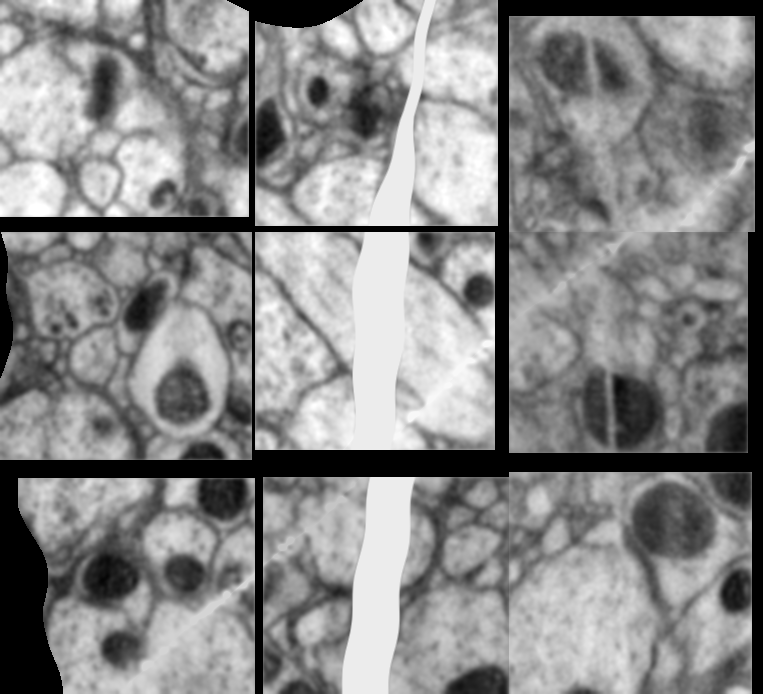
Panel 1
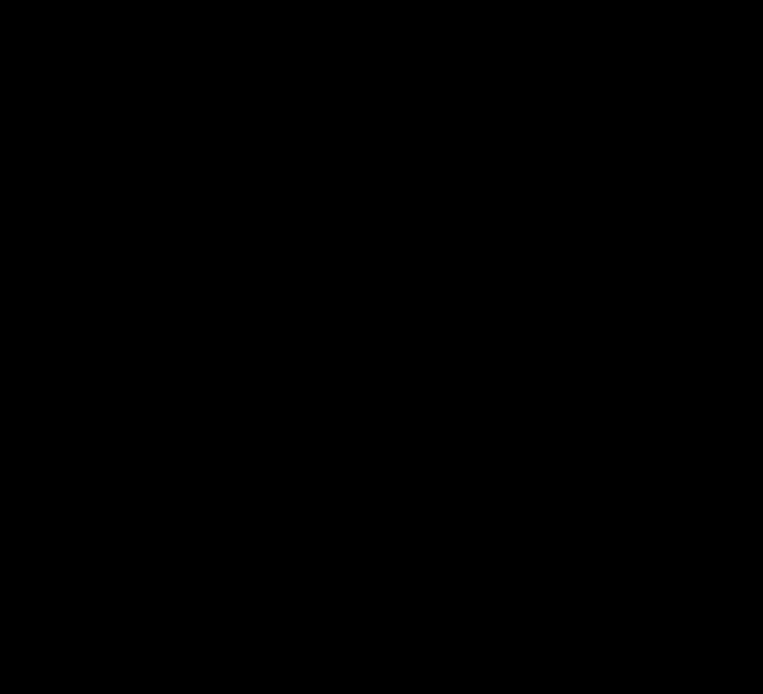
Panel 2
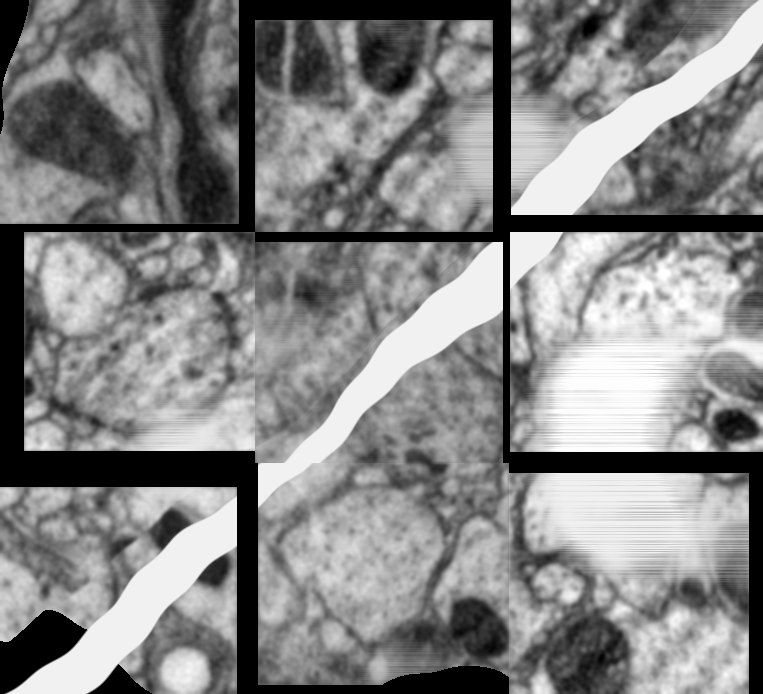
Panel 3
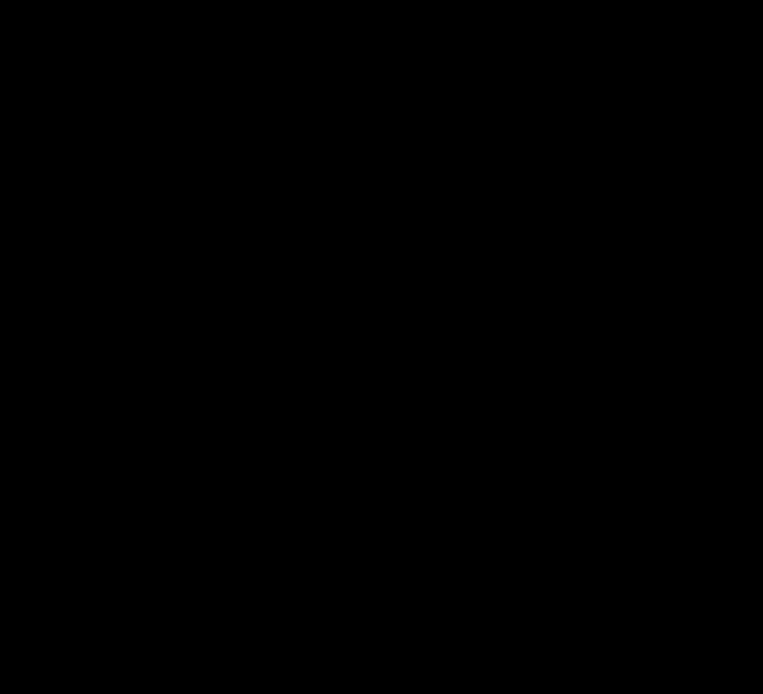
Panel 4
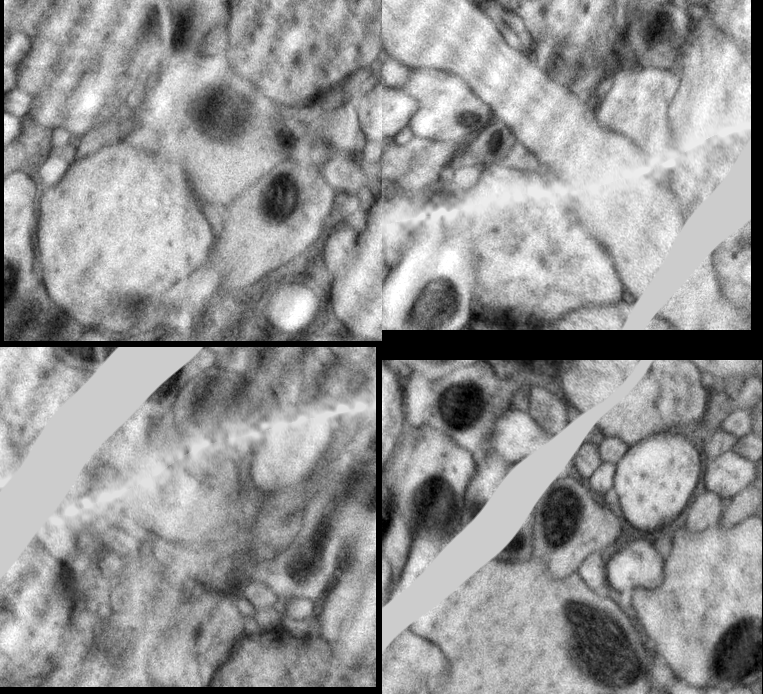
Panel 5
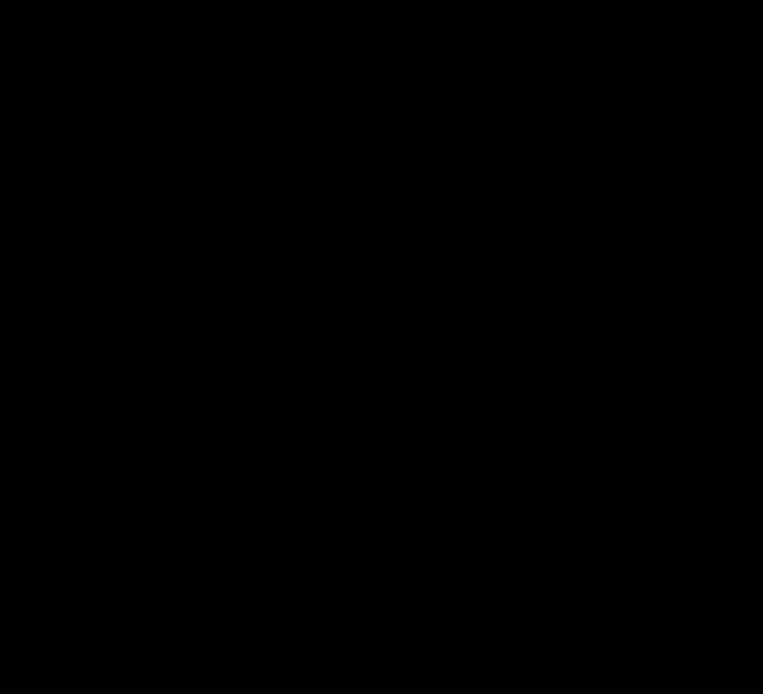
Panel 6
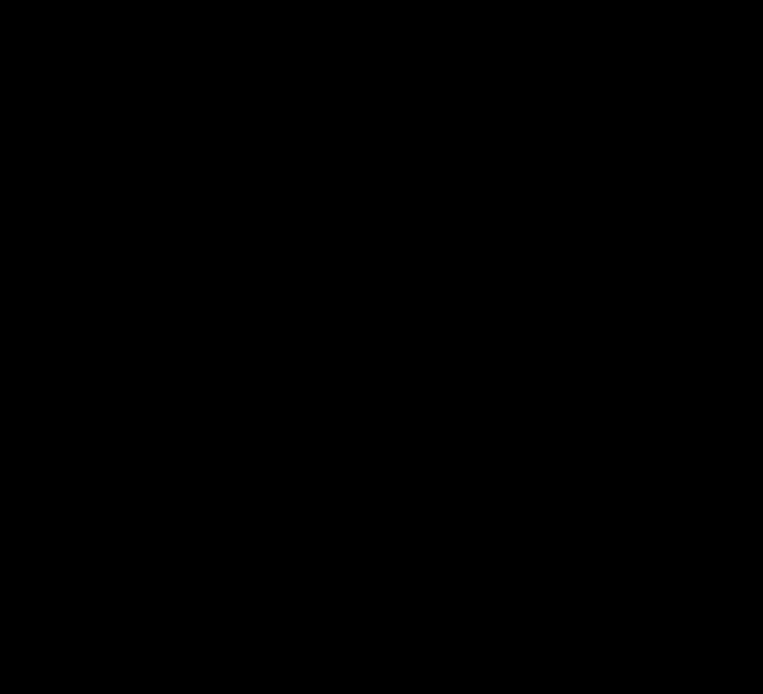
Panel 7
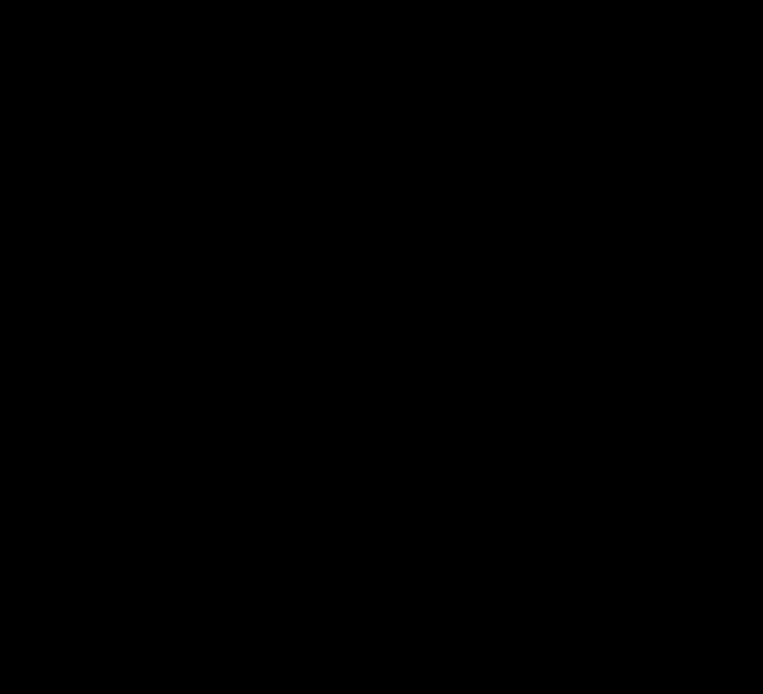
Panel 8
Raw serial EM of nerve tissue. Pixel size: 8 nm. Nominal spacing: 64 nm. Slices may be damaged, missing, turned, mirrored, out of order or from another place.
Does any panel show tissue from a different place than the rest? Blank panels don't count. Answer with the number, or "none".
none

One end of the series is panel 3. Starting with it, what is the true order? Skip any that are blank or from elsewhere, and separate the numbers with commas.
3, 5, 1

